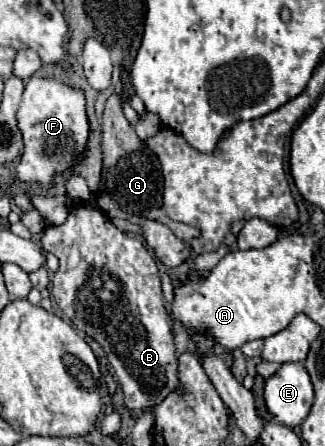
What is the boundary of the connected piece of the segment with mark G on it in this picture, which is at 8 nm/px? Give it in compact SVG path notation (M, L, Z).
M116 95L108 97L104 117L102 117L102 155L104 155L104 167L102 167L104 189L120 209L124 209L130 215L154 219L154 221L168 225L172 229L172 233L176 233L176 237L180 237L186 243L190 243L194 237L200 235L200 231L196 227L172 221L166 215L166 211L162 207L164 179L162 179L162 171L160 171L160 163L158 163L156 155L150 149L146 149L142 139L138 139L138 135L134 133L134 127L124 117L122 103Z

